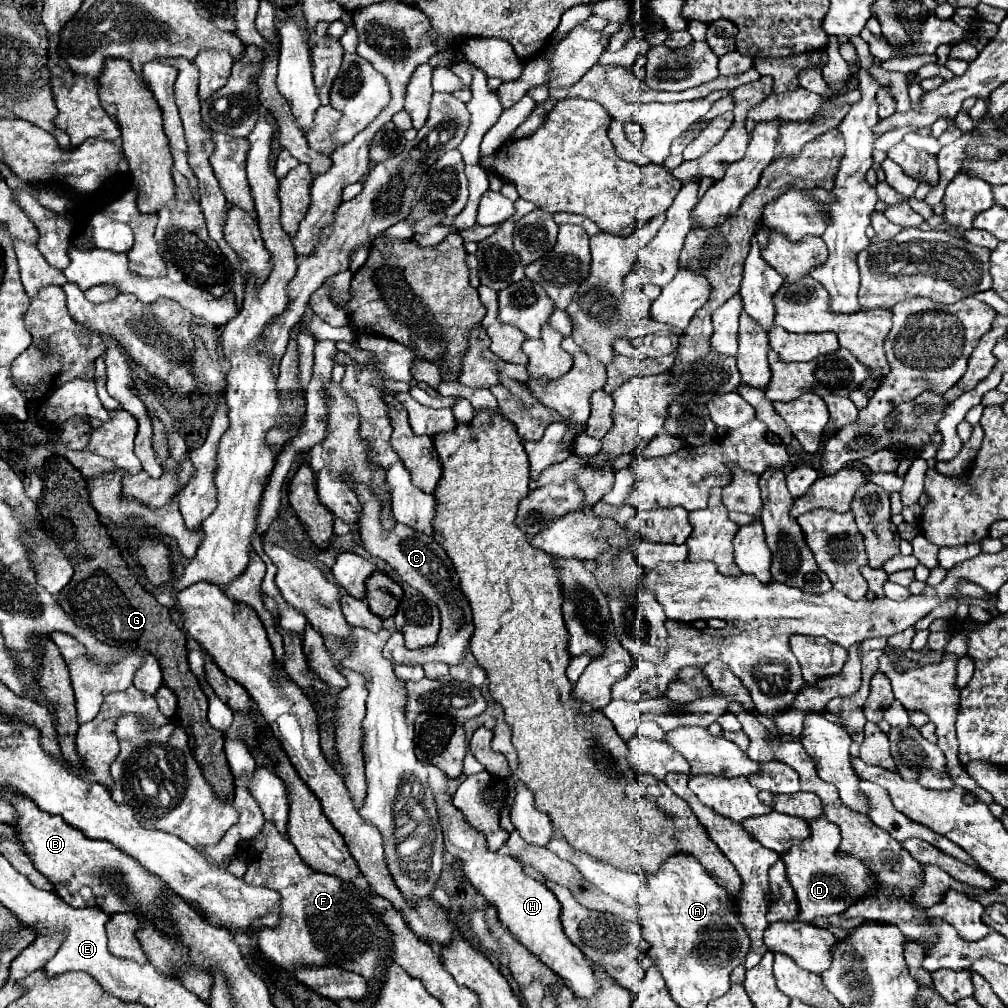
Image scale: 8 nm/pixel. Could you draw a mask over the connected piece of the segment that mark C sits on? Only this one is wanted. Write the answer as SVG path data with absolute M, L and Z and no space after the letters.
M354 482L352 490L360 498L360 506L362 506L360 518L358 518L362 546L372 556L388 562L406 584L420 590L426 598L432 598L436 602L436 606L440 608L440 618L442 618L442 630L440 630L438 642L434 646L420 648L420 650L408 650L408 648L404 648L402 632L394 632L382 650L384 658L388 658L392 664L406 664L406 666L416 666L416 664L422 666L426 662L444 662L450 666L458 664L462 660L462 656L466 656L468 642L470 642L470 636L474 632L474 624L472 624L472 612L470 612L468 600L464 598L464 594L458 586L458 576L454 572L452 560L442 550L442 546L432 536L428 536L424 532L416 532L414 528L408 528L400 522L396 522L392 526L392 530L386 530L382 520L380 520L382 502L372 494L368 484Z

